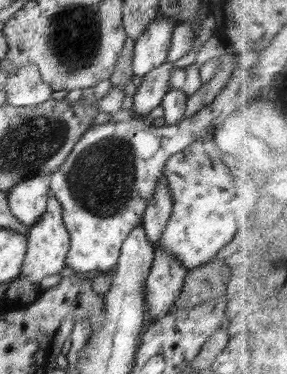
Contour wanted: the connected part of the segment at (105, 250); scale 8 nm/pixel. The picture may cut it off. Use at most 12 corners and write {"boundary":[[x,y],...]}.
{"boundary":[[224,69],[173,125],[93,124],[49,177],[67,272],[111,274],[165,162],[240,106]]}

